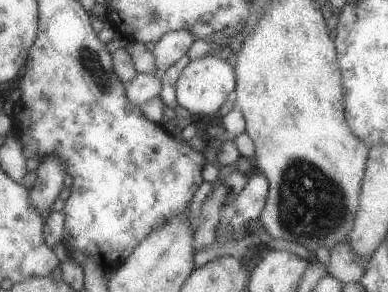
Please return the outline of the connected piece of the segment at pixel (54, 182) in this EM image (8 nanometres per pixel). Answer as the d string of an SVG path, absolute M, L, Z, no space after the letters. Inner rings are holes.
M44 155L35 170L33 185L28 191L30 206L45 219L51 212L52 202L68 182L65 168L55 155Z

